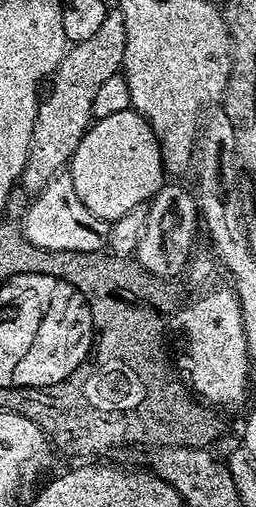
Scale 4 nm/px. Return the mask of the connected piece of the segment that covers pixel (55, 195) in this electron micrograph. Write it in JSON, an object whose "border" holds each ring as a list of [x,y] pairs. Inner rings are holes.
{"border":[[[59,174],[33,197],[30,209],[22,220],[20,231],[37,248],[49,252],[102,252],[108,235],[107,221],[101,220],[76,194],[76,186],[69,175]]]}

